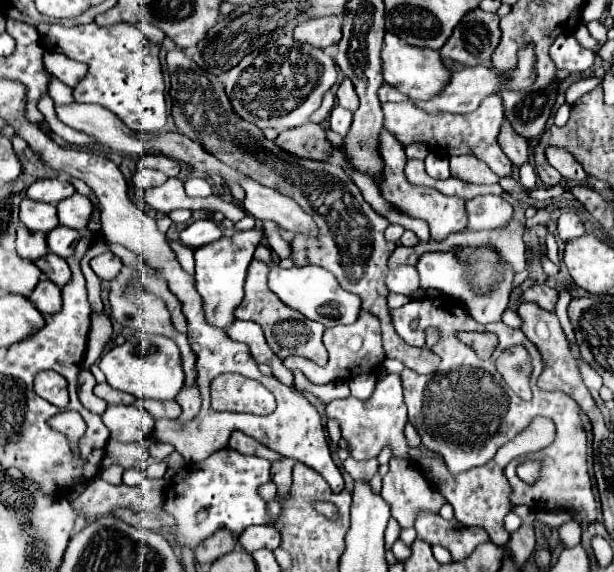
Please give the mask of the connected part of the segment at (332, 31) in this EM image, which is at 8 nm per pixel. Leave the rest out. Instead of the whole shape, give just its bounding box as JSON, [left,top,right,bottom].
[295,16,341,48]

